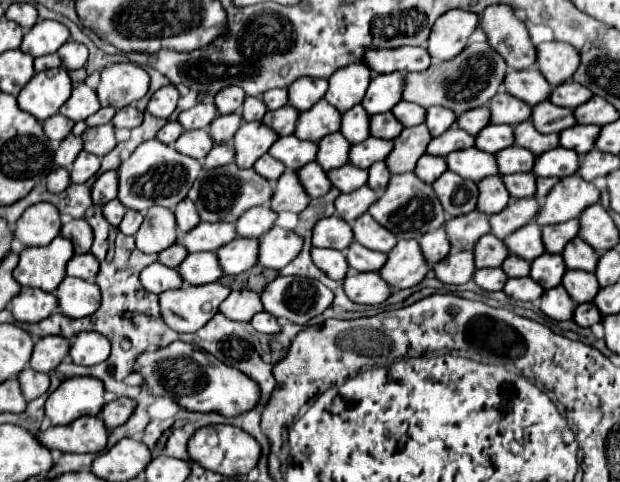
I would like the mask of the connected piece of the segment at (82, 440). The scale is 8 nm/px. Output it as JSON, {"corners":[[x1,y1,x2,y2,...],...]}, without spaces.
{"corners":[[81,417,77,423,69,423,65,427,49,427,45,431,37,431,35,439,49,451,95,453,105,447,107,433,109,429,99,417]]}

